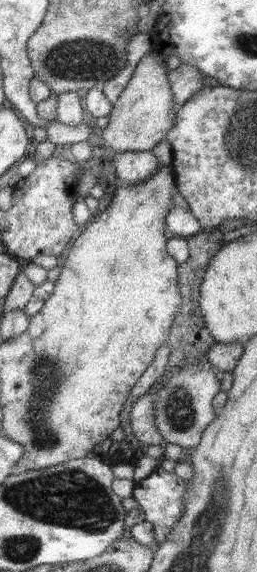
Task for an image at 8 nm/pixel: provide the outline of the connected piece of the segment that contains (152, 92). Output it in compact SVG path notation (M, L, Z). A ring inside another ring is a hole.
M155 49L140 59L127 87L117 103L112 105L107 115L106 127L100 131L103 149L111 153L128 150L147 152L166 139L165 135L175 125L178 112L177 105L173 102L173 91L167 79L167 72L163 55L158 54Z

